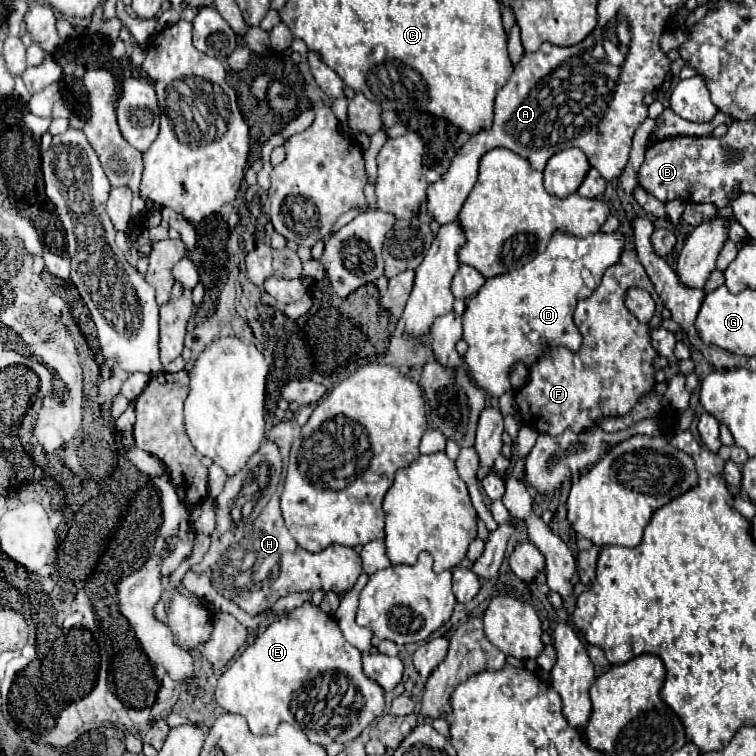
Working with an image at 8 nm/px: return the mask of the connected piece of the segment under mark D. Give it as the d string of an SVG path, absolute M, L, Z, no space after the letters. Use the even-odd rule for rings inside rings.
M556 232L546 252L538 254L532 262L518 270L488 278L478 294L470 298L466 312L462 314L464 340L468 344L464 362L474 384L488 396L500 398L506 390L510 390L510 374L514 364L522 362L530 368L542 358L544 346L564 346L578 352L582 334L572 320L574 308L578 300L588 298L594 292L604 270L618 262L622 248L624 240L620 232L596 232L586 238ZM582 268L590 270L590 284L584 280Z

